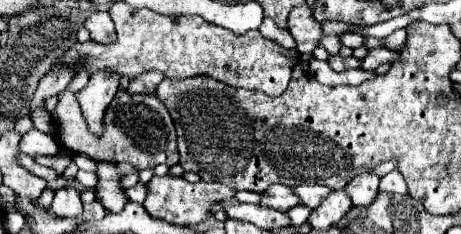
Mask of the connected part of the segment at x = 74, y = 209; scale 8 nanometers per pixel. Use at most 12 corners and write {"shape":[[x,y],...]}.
{"shape":[[74,186],[56,190],[50,210],[56,216],[80,216],[80,192]]}

